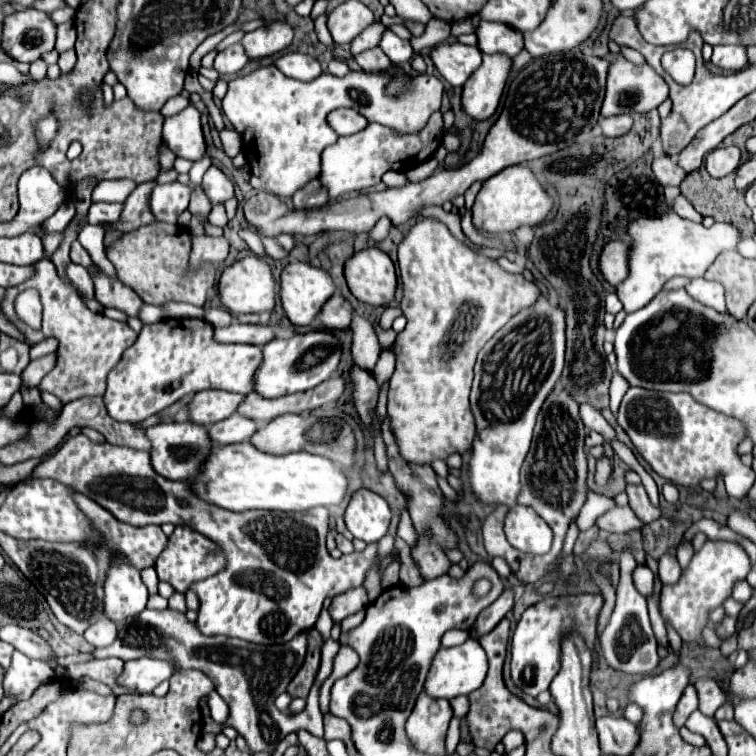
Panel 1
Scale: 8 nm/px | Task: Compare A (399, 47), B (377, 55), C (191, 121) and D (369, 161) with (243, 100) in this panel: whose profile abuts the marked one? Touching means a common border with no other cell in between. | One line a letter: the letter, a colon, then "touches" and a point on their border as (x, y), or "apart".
A: touches (397, 63)
B: touches (376, 71)
C: apart
D: touches (404, 134)

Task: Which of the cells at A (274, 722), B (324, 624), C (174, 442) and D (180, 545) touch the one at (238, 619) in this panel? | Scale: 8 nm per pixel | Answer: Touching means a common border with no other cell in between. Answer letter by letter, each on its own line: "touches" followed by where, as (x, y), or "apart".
A: touches (245, 639)
B: touches (318, 617)
C: touches (162, 475)
D: touches (215, 543)

